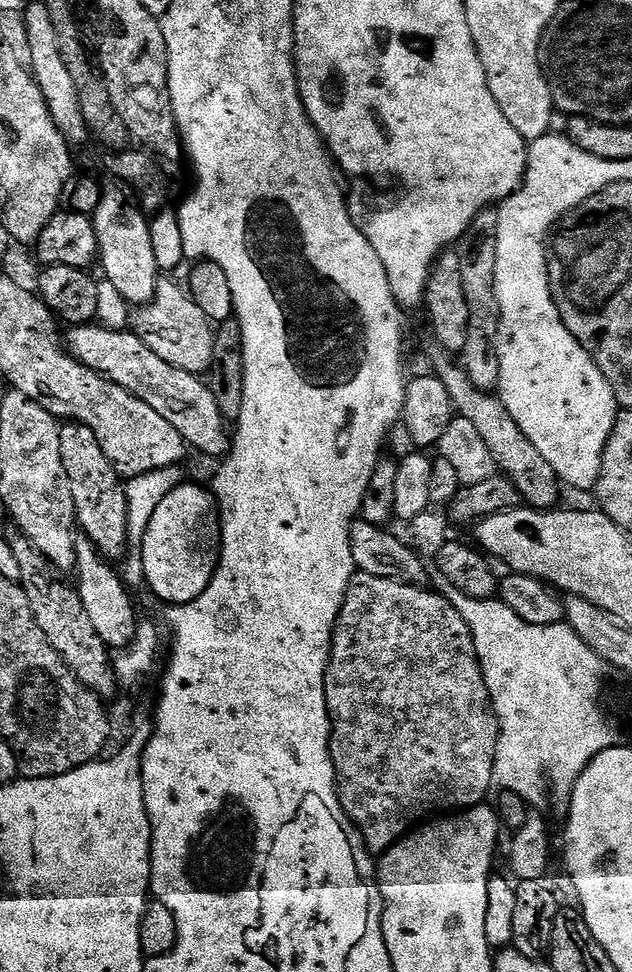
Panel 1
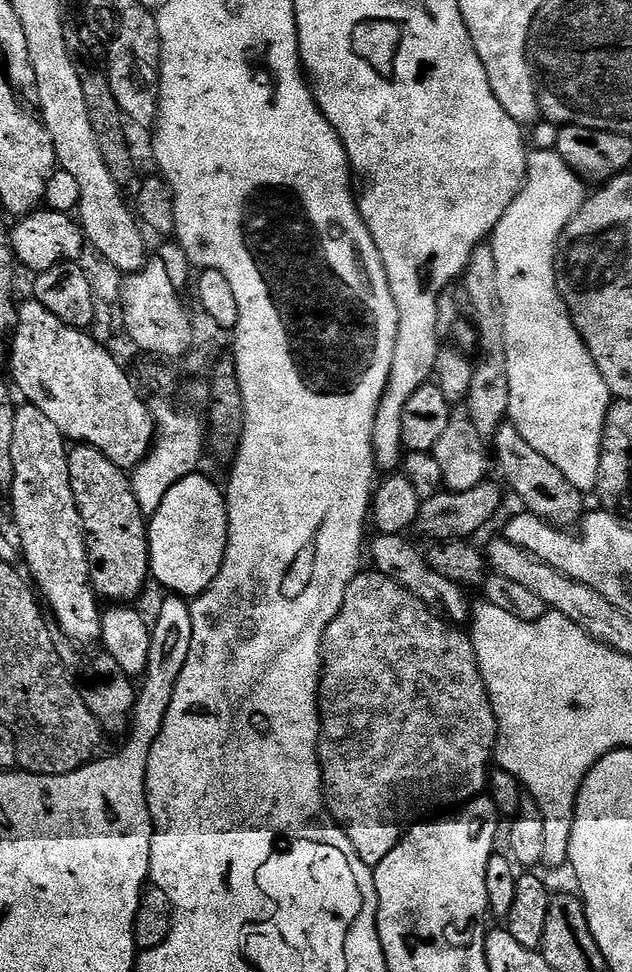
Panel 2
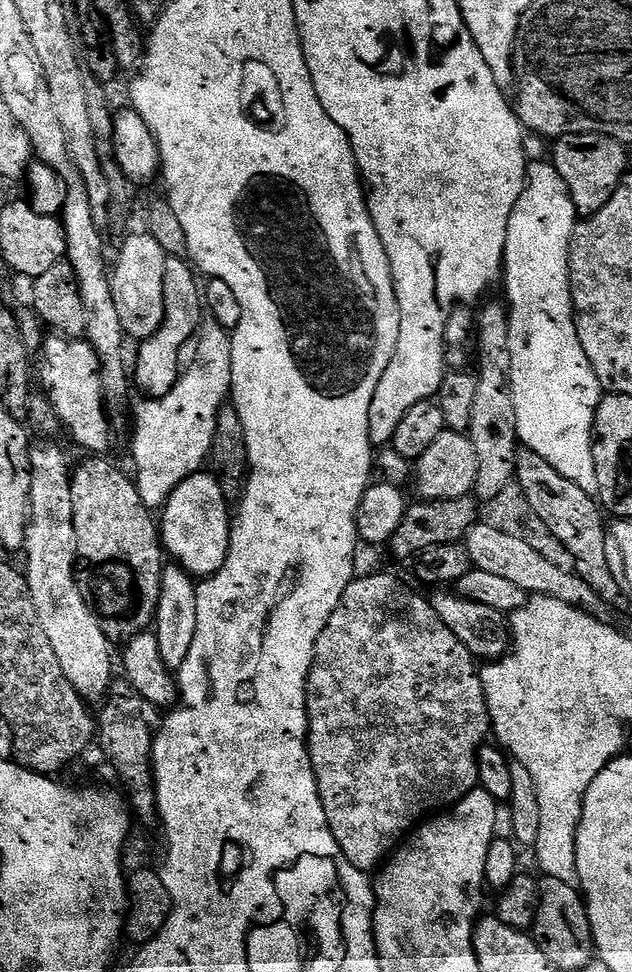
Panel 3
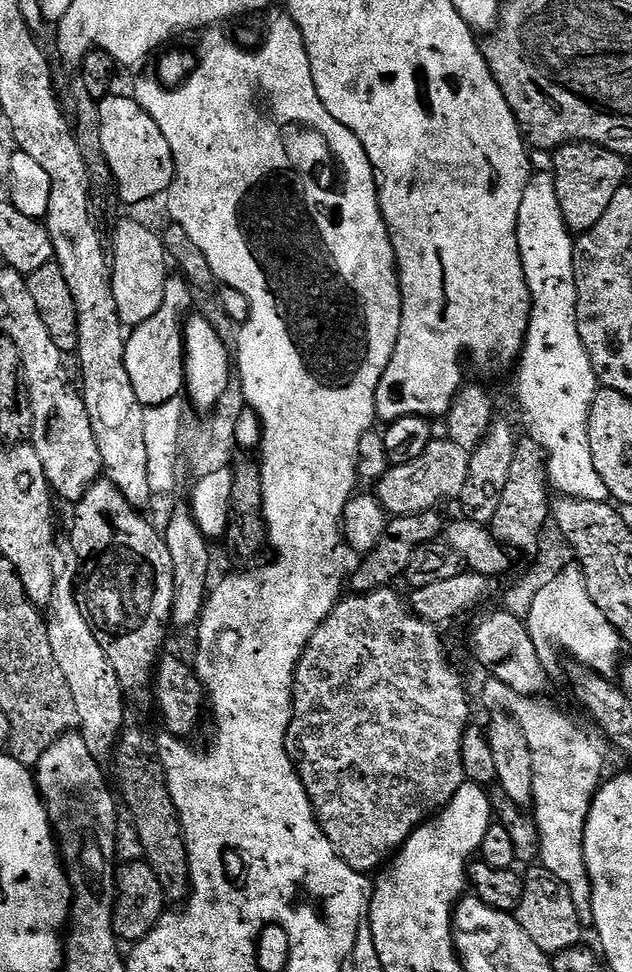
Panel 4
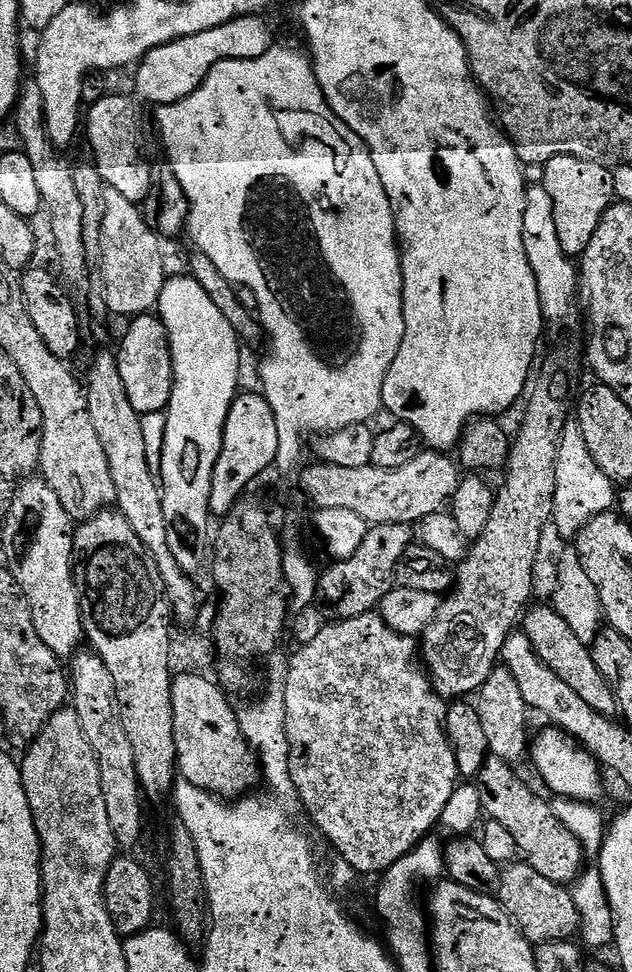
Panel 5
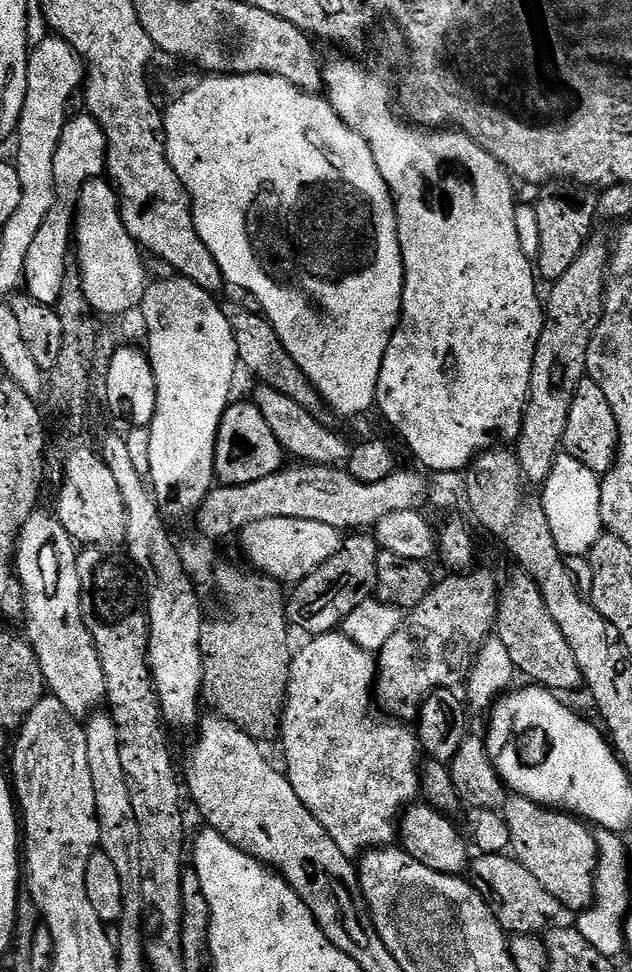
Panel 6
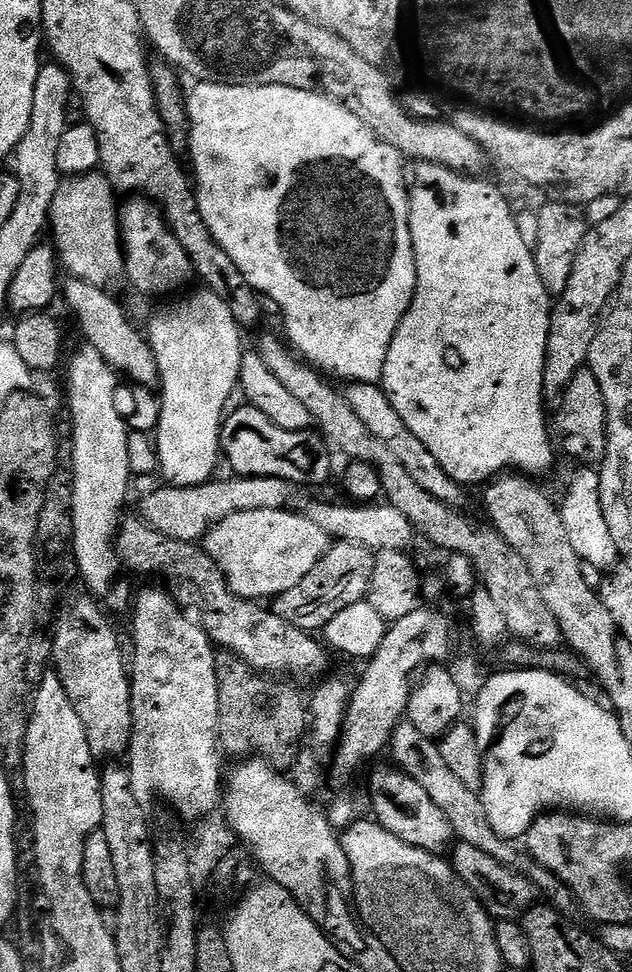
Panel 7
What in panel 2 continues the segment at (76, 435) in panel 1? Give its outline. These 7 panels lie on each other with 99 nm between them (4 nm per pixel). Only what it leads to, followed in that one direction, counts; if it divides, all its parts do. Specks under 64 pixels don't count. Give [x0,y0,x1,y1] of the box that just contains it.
[68,444,150,606]

